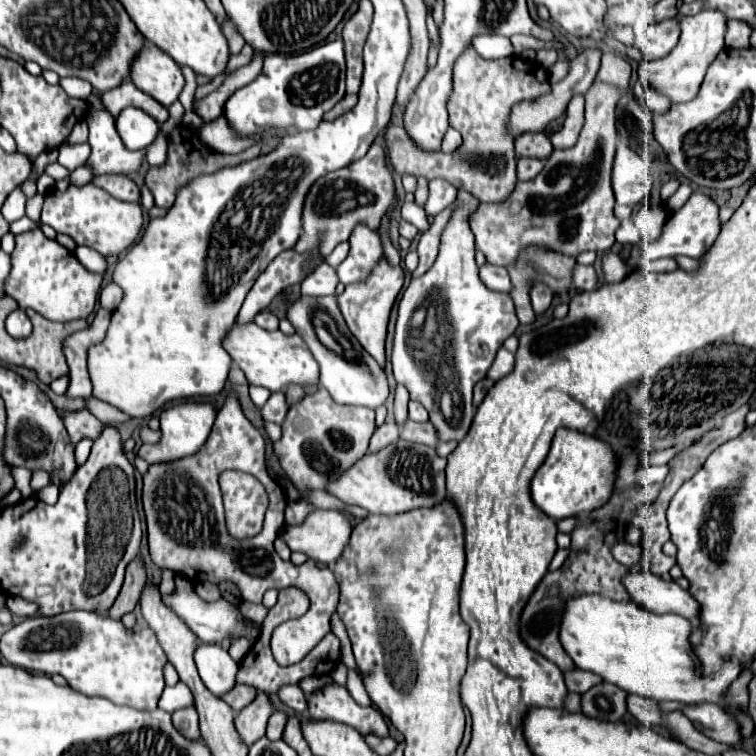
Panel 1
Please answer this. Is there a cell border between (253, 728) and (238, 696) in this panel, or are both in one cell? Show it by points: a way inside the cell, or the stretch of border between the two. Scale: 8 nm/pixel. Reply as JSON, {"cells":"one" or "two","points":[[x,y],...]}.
{"cells":"two","points":[[235,714],[239,714],[245,707],[247,707],[247,705],[250,705],[254,701],[254,698],[256,697],[256,692]]}

